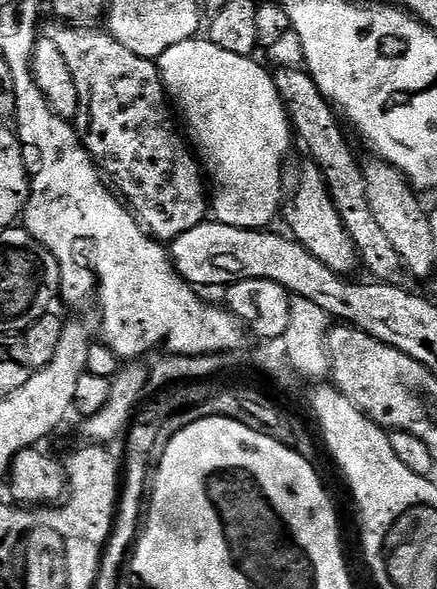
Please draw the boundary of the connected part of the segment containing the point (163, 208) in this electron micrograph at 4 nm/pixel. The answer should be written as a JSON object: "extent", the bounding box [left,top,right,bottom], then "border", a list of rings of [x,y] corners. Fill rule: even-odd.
{"extent":[44,21,208,244],"border":[[[53,21],[47,26],[45,23],[44,36],[56,44],[76,84],[78,114],[72,119],[73,125],[80,128],[80,137],[86,145],[86,151],[94,157],[94,163],[130,207],[134,217],[142,223],[151,238],[163,244],[173,242],[184,232],[207,221],[208,186],[204,181],[204,170],[192,153],[187,139],[180,130],[178,135],[174,127],[174,118],[170,115],[172,106],[157,65],[149,58],[136,56],[136,52],[128,52],[128,48],[124,48],[124,44],[120,44],[120,40],[113,38],[105,28],[94,24]]]}

